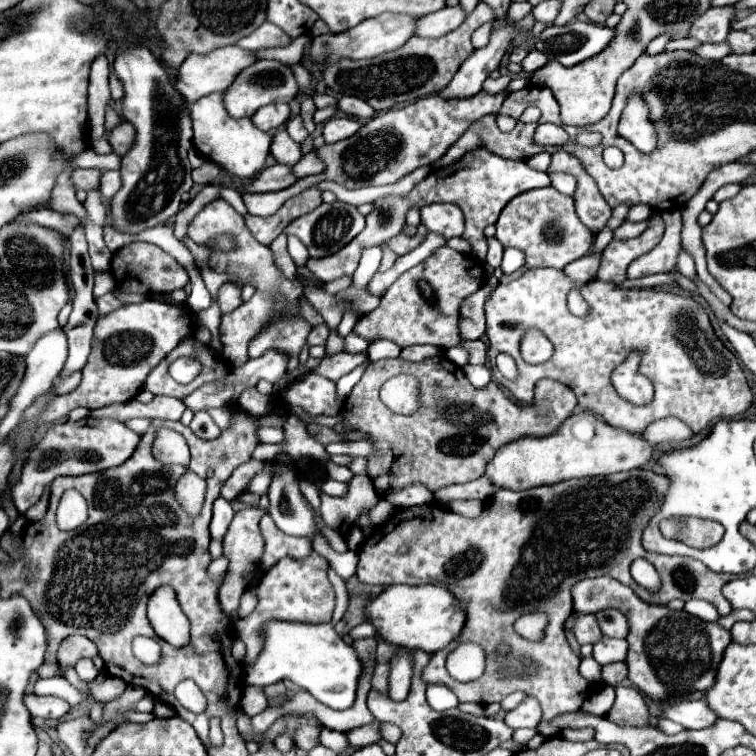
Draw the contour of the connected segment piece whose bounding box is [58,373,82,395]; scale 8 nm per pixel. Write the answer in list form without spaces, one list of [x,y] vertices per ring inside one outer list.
[[[74,373],[74,375],[66,377],[66,381],[62,381],[62,385],[58,385],[58,395],[64,395],[64,393],[74,391],[80,385],[80,379],[82,379],[80,373]]]

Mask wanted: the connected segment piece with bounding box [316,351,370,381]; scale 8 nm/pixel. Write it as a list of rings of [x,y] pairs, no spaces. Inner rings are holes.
[[[346,351],[327,356],[321,360],[320,367],[316,369],[318,375],[328,377],[330,381],[338,381],[342,375],[350,373],[352,369],[356,369],[362,363],[368,363],[368,353],[346,353]]]

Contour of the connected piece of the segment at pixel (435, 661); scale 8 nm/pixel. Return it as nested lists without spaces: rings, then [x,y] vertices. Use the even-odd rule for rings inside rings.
[[[634,469],[634,471],[624,471],[624,473],[614,473],[606,477],[586,477],[586,479],[568,479],[560,481],[556,485],[544,485],[544,487],[534,487],[528,491],[510,491],[510,489],[498,489],[488,505],[484,505],[484,511],[476,519],[462,517],[450,509],[444,509],[438,503],[430,505],[414,505],[406,509],[396,509],[382,527],[376,527],[368,539],[365,539],[360,553],[358,553],[358,579],[368,585],[396,585],[396,583],[406,583],[406,585],[444,585],[448,587],[456,597],[462,597],[466,601],[466,629],[462,631],[462,637],[458,641],[450,643],[446,649],[438,651],[432,655],[430,663],[424,669],[424,681],[426,683],[446,683],[458,697],[458,701],[472,701],[472,703],[500,703],[508,693],[512,691],[524,691],[526,695],[532,695],[540,701],[542,705],[544,728],[537,728],[538,733],[546,738],[557,735],[560,730],[552,727],[552,719],[564,713],[578,711],[582,701],[590,695],[590,685],[588,681],[578,673],[578,655],[570,649],[564,633],[564,621],[572,613],[572,599],[570,599],[570,589],[574,583],[580,579],[588,577],[600,577],[600,575],[610,575],[624,585],[632,587],[638,597],[644,601],[656,603],[656,605],[666,605],[670,599],[680,597],[684,601],[688,599],[704,599],[718,607],[720,615],[728,615],[728,603],[722,597],[722,587],[732,581],[740,579],[742,575],[724,575],[724,573],[714,573],[710,571],[702,561],[690,559],[690,557],[678,557],[678,555],[660,555],[660,553],[650,553],[642,547],[642,531],[646,529],[648,521],[660,511],[664,495],[670,487],[670,481],[666,475],[658,475],[648,469]],[[638,557],[648,559],[658,575],[660,575],[660,589],[658,591],[648,591],[640,587],[632,575],[630,575],[630,563]],[[532,611],[544,611],[550,617],[550,623],[546,627],[546,637],[538,643],[532,643],[524,637],[520,637],[516,631],[512,631],[514,621]],[[460,643],[478,643],[486,651],[486,671],[480,679],[470,681],[470,683],[460,683],[452,679],[446,671],[446,657],[450,651],[454,651]],[[508,643],[512,647],[510,657],[498,657],[494,653],[496,645]],[[522,661],[540,661],[540,669],[534,673],[524,673],[522,671]],[[500,667],[508,671],[506,677],[500,677]]]

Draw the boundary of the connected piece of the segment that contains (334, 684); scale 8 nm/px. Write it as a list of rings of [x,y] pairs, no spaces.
[[[332,569],[328,571],[328,578],[332,583],[336,605],[330,623],[322,625],[302,625],[302,623],[286,623],[286,621],[270,621],[266,623],[264,635],[264,651],[256,659],[254,665],[246,669],[246,683],[248,685],[272,685],[282,679],[290,679],[298,687],[306,689],[314,695],[320,703],[332,709],[348,709],[356,699],[356,689],[360,675],[364,673],[364,663],[360,661],[356,649],[334,631],[334,623],[340,621],[346,613],[349,596],[346,583]]]

